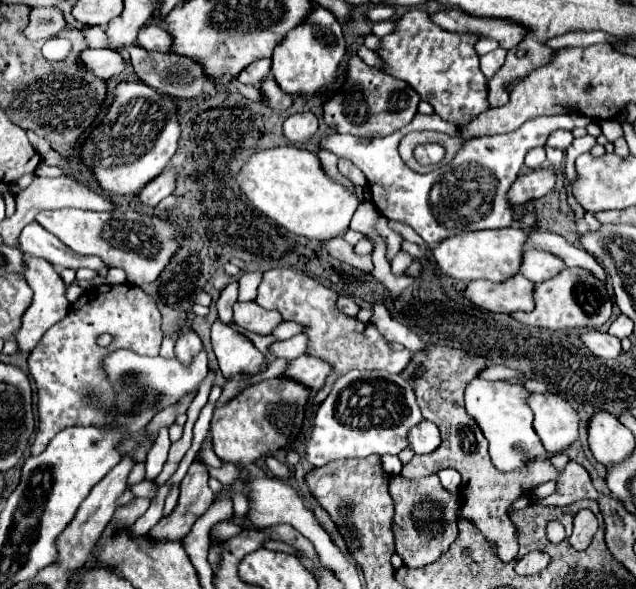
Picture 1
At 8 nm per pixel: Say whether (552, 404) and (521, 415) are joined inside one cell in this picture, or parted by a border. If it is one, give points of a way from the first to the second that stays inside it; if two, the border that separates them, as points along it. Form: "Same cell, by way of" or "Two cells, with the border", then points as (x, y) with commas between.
Two cells, with the border (529, 392), (529, 397), (525, 400), (525, 404), (528, 404), (528, 407), (532, 410), (534, 429), (548, 455)

